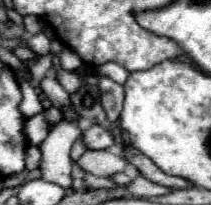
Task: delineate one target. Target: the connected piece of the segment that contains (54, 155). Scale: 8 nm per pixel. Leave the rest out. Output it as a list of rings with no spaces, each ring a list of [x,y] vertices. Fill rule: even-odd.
[[[67,120],[57,122],[49,130],[49,136],[41,144],[43,180],[55,182],[63,188],[71,188],[71,164],[73,164],[73,160],[69,158],[69,150],[81,132],[83,132],[81,124],[67,122]]]

